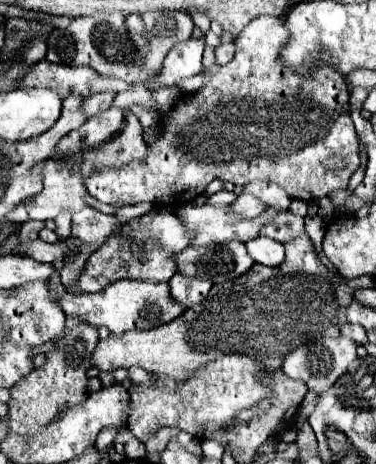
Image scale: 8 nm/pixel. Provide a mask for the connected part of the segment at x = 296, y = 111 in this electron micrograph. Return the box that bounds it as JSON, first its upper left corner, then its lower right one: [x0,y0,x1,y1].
[86,17,358,205]

